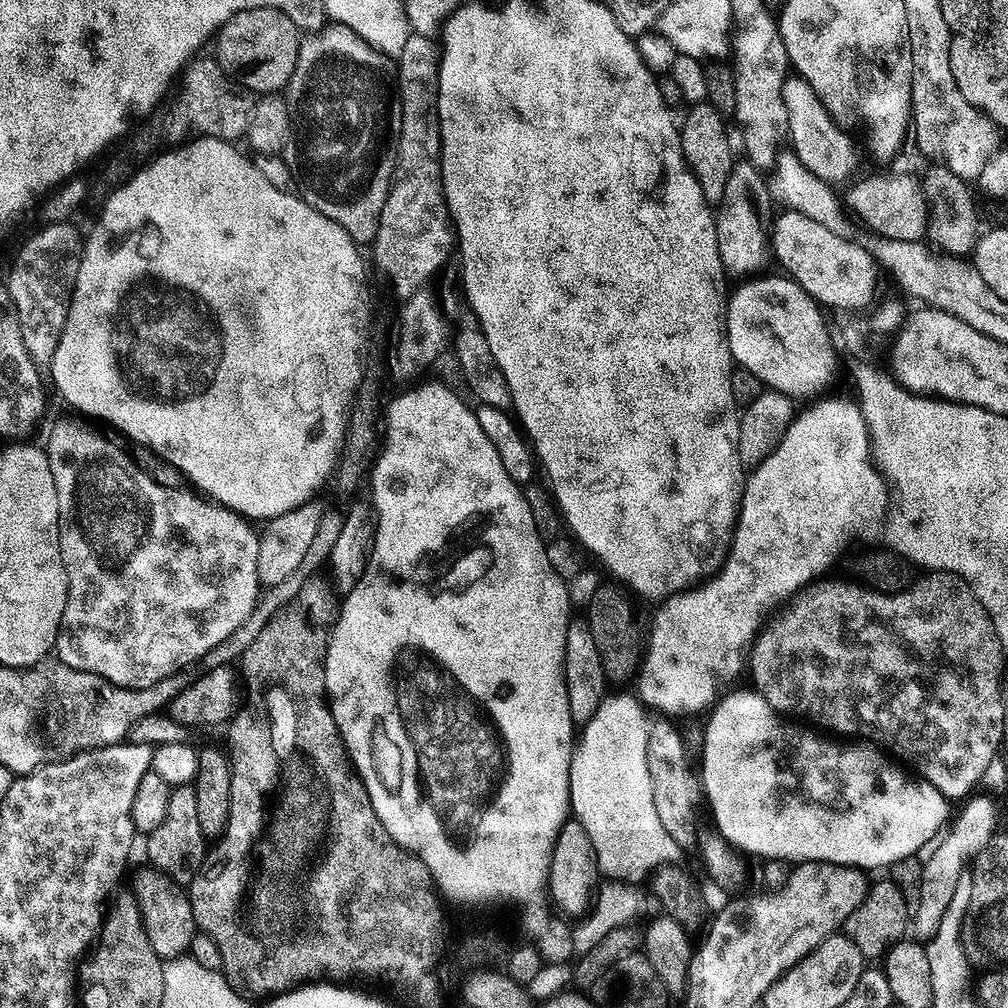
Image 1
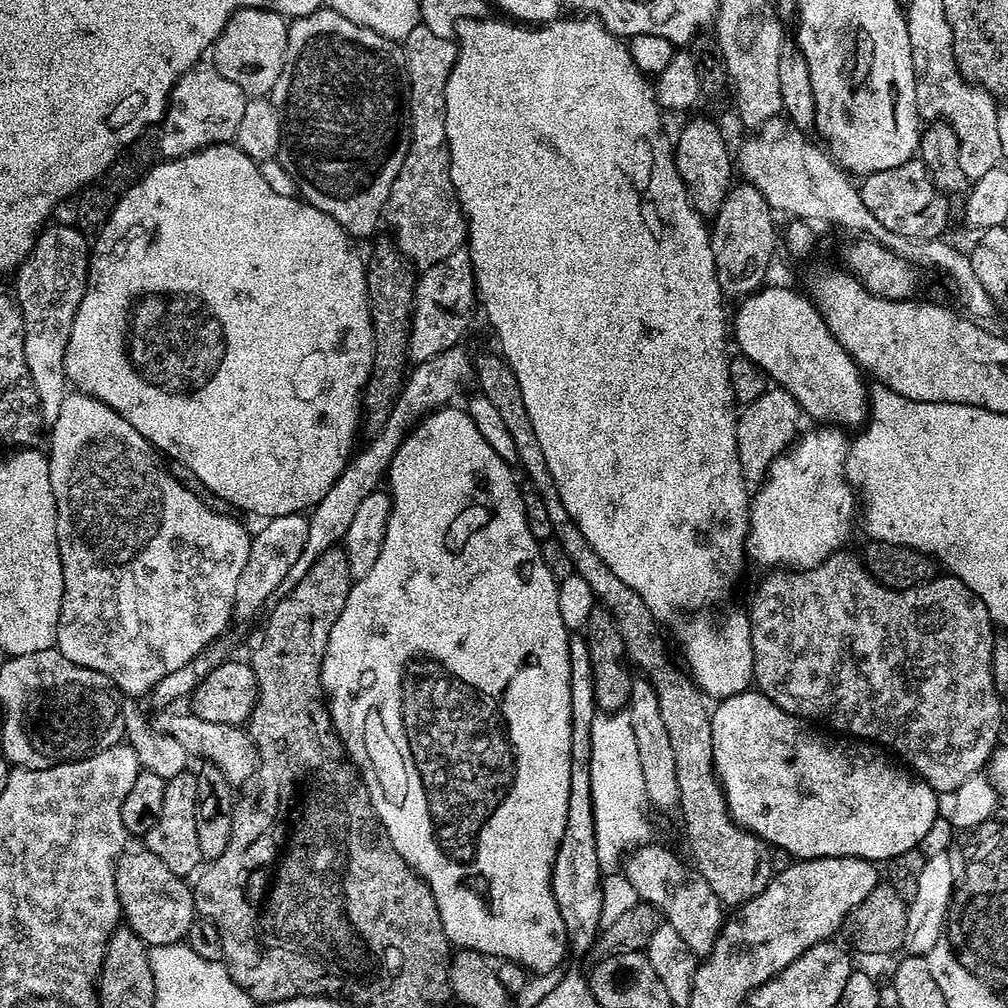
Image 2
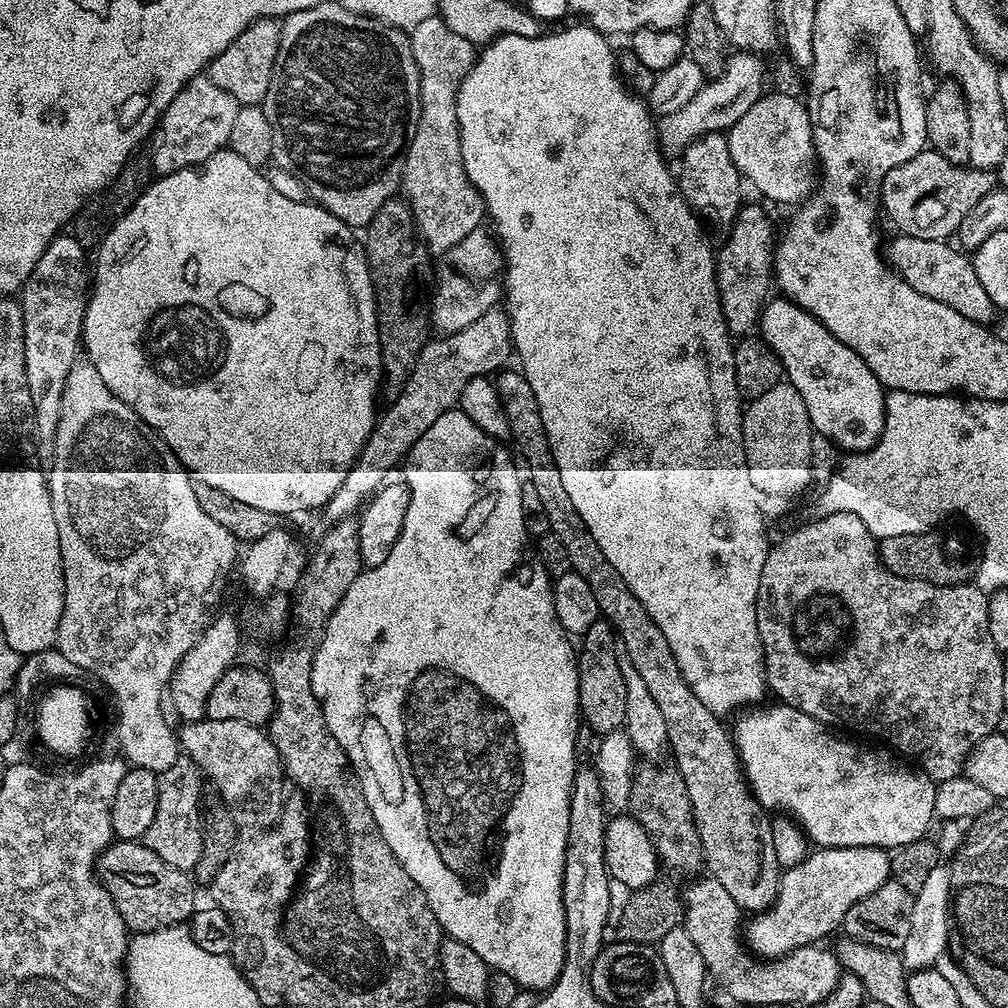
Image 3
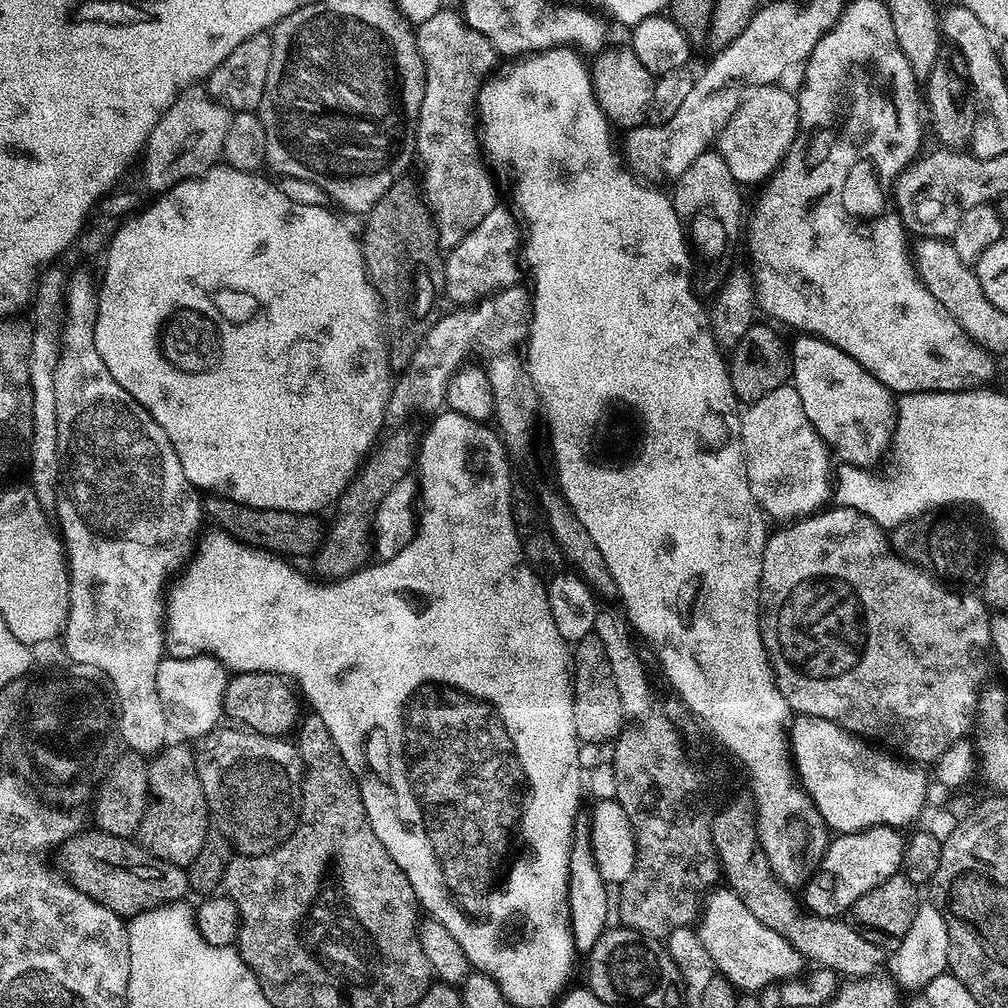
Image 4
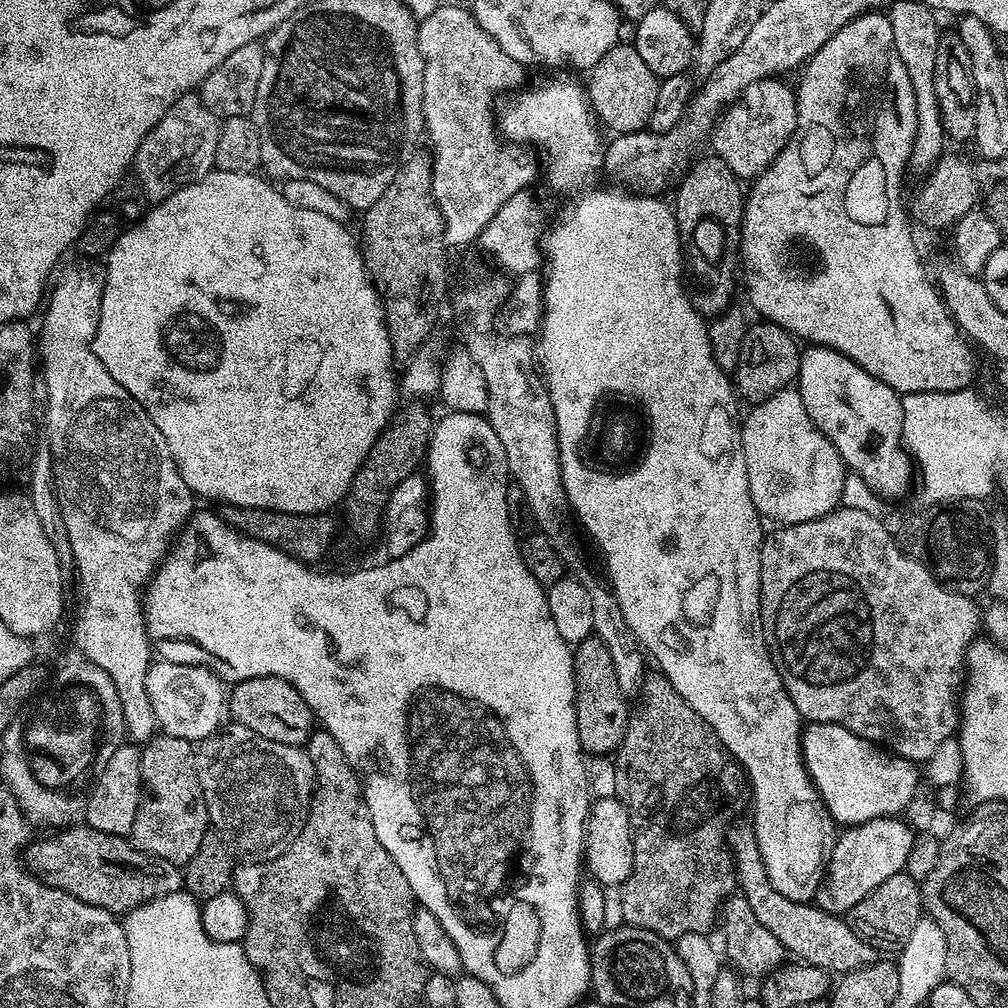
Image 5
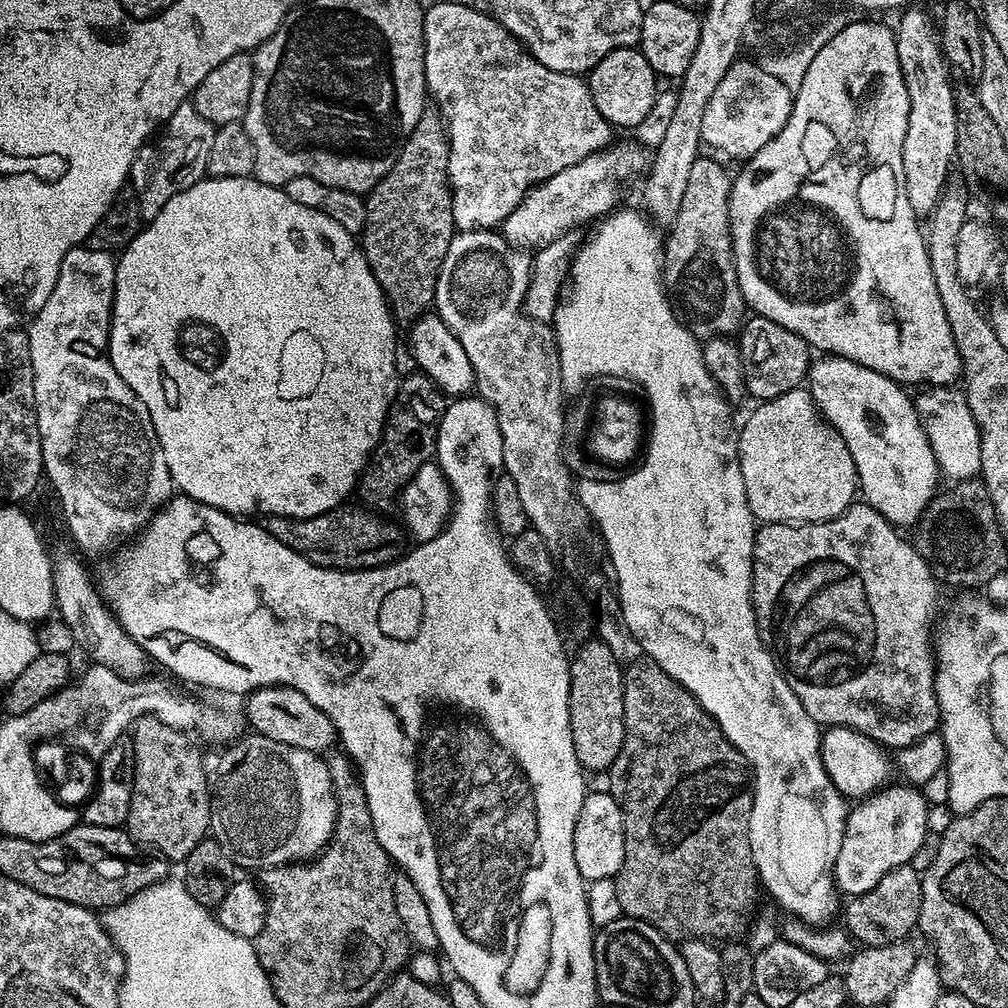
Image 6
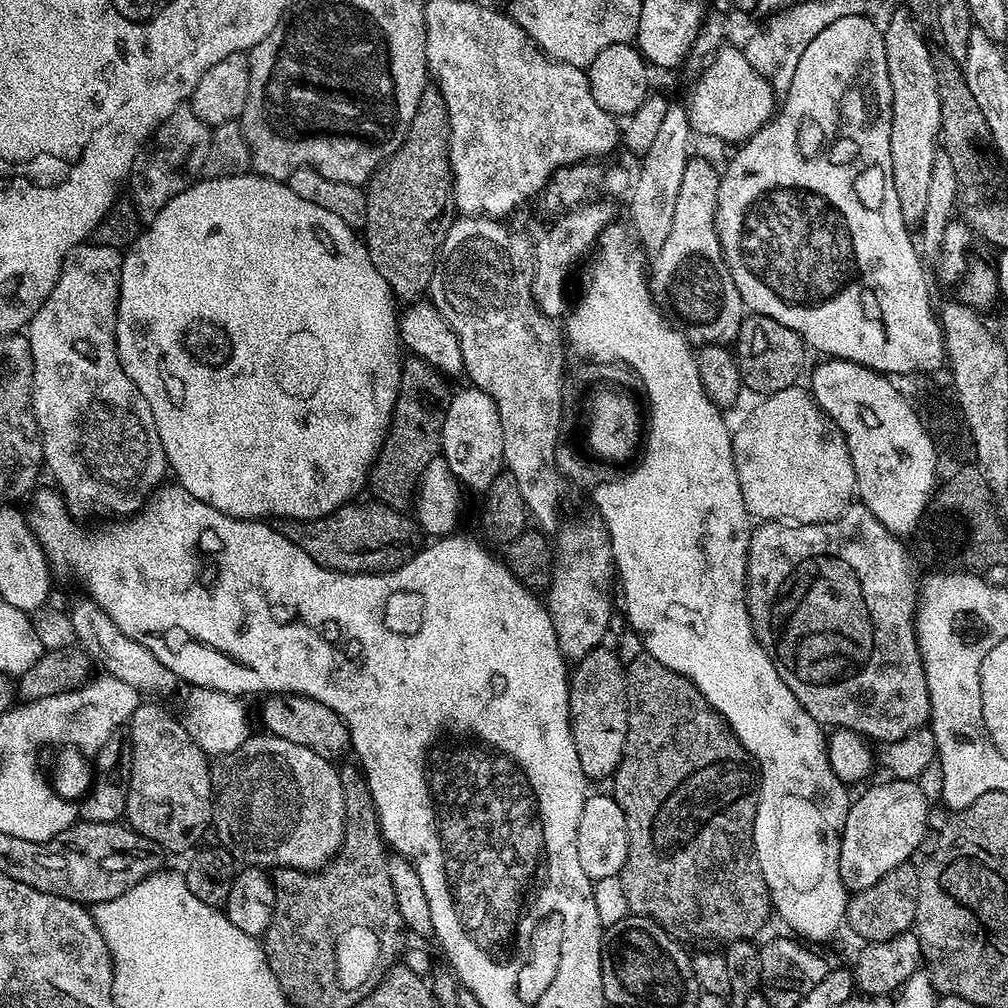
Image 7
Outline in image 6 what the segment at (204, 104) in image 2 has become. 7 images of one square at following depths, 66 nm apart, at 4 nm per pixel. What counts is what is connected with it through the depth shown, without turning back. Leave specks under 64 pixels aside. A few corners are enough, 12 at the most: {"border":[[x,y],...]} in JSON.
{"border":[[185,102],[134,158],[141,221],[205,179],[217,125]]}

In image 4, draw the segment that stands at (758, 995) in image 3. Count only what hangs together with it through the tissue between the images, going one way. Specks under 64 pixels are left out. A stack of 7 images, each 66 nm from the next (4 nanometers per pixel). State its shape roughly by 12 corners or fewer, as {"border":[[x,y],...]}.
{"border":[[727,886],[703,897],[698,931],[744,994],[791,981],[806,961]]}

